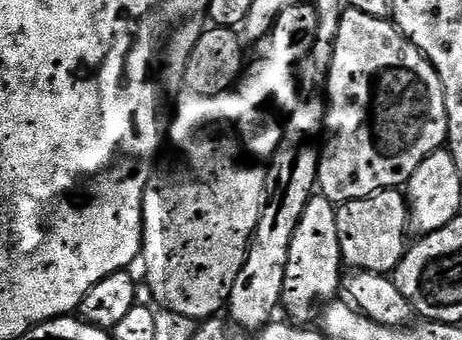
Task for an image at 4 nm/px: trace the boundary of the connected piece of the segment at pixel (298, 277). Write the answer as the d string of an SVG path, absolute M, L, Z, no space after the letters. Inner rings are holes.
M314 193L310 195L307 201L307 207L303 209L303 215L299 217L299 223L295 225L295 233L291 236L291 253L287 253L287 277L283 277L283 289L285 292L281 295L281 307L283 311L286 311L288 318L293 321L301 321L299 319L305 319L313 311L313 306L324 305L330 301L338 298L339 292L343 287L343 260L341 257L341 246L339 245L339 225L337 224L337 207L328 199L323 197L320 193Z

